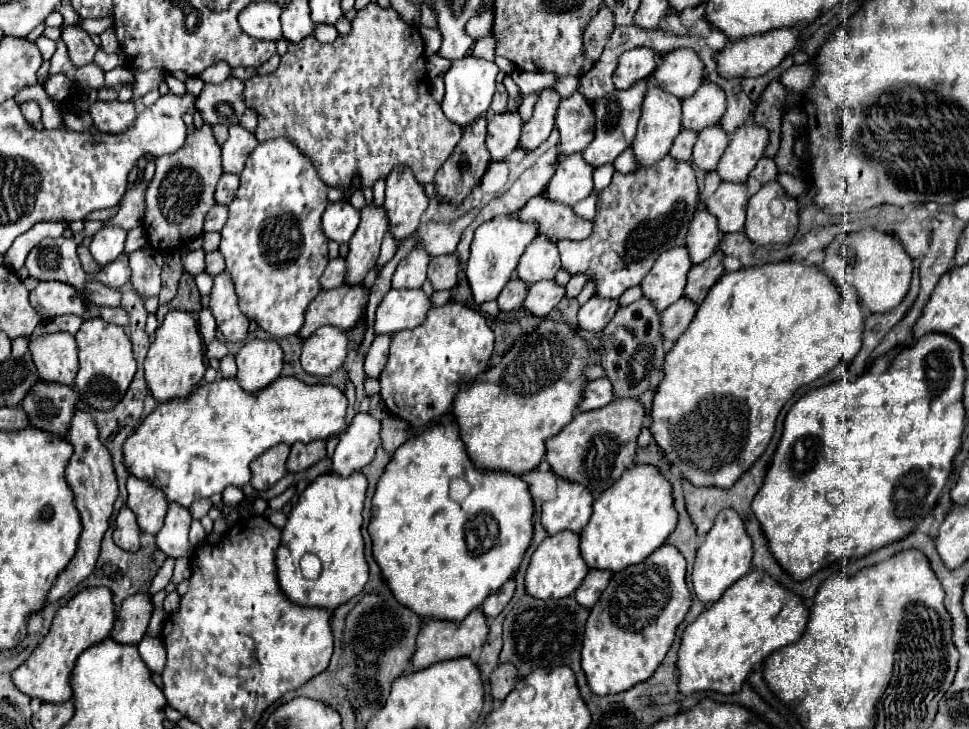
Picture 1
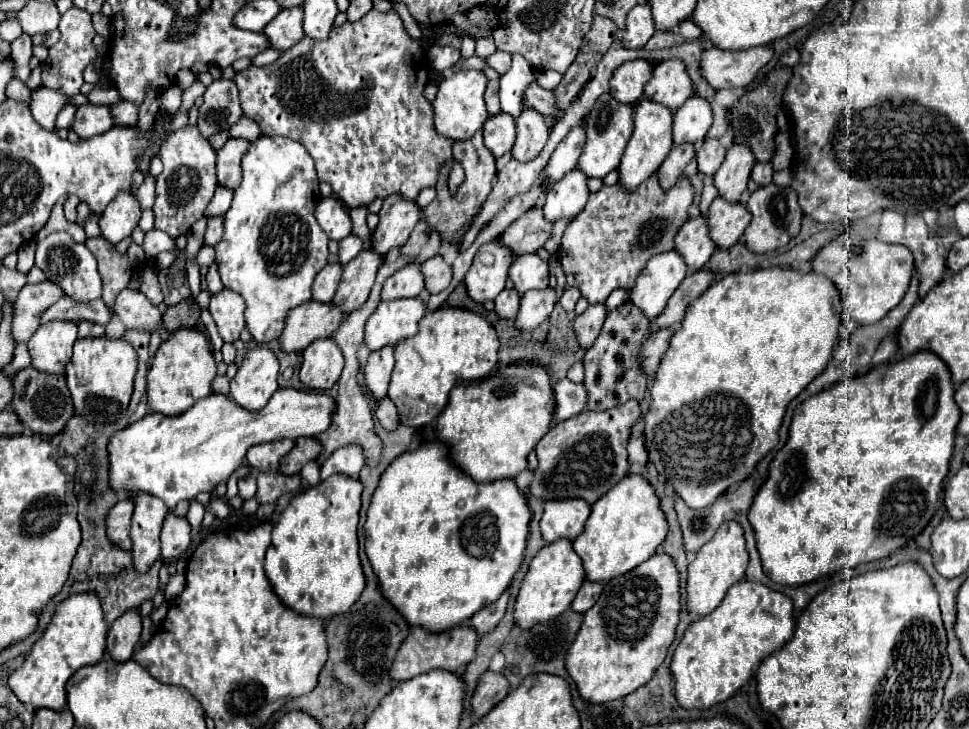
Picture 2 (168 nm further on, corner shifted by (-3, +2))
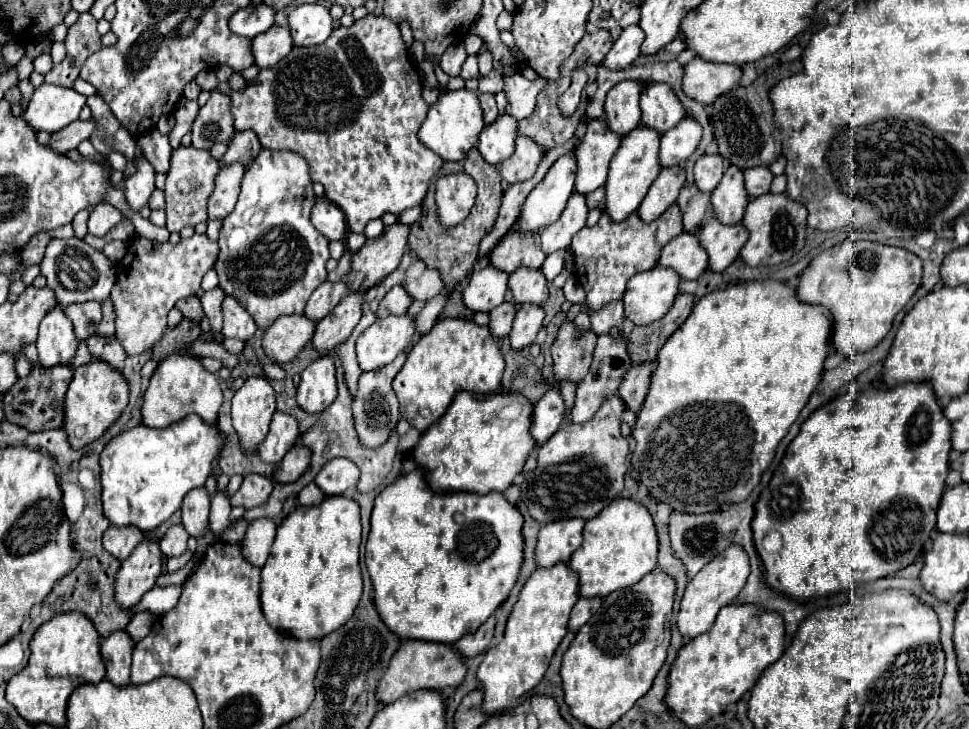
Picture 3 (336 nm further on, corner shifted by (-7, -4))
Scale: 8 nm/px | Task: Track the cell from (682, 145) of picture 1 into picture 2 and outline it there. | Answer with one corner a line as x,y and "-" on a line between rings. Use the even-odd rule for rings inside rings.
674,146
670,150
670,154
656,172
662,190
670,190
676,184
676,180
684,174
688,162
694,158
694,152
696,152
694,146

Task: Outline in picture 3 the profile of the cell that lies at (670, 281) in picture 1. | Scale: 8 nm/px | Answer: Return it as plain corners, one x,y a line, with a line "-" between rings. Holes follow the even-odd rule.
656,266
632,276
622,298
626,320
634,324
652,324
664,318
678,296
678,286
680,276
676,276
674,268

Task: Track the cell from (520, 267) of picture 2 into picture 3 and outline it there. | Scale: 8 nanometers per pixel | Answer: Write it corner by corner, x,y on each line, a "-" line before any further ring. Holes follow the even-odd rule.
518,268
514,274
510,274
508,288
512,290
514,300
518,304
524,304
524,302
544,304
548,298
548,280
540,270

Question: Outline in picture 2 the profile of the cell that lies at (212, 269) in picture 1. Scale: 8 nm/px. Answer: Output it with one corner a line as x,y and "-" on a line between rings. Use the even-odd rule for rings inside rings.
216,264
210,266
210,270
208,270
208,274
206,274
206,284
208,284
210,296
214,296
216,292
220,292
220,290
224,288
224,286
222,286
222,280
220,280
220,274
218,274
218,270
216,270

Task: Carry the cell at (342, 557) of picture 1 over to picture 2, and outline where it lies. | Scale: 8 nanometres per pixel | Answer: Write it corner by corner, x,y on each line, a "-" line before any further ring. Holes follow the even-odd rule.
334,476
326,484
296,494
282,510
264,560
266,576
282,604
302,616
322,620
348,612
366,586
356,536
362,484
344,476

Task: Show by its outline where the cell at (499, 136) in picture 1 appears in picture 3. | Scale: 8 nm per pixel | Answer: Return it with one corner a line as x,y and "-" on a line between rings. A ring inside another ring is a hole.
500,116
494,124
488,124
478,142
478,150
490,164
500,164
514,152
514,140
518,136
516,132
516,118
512,116

